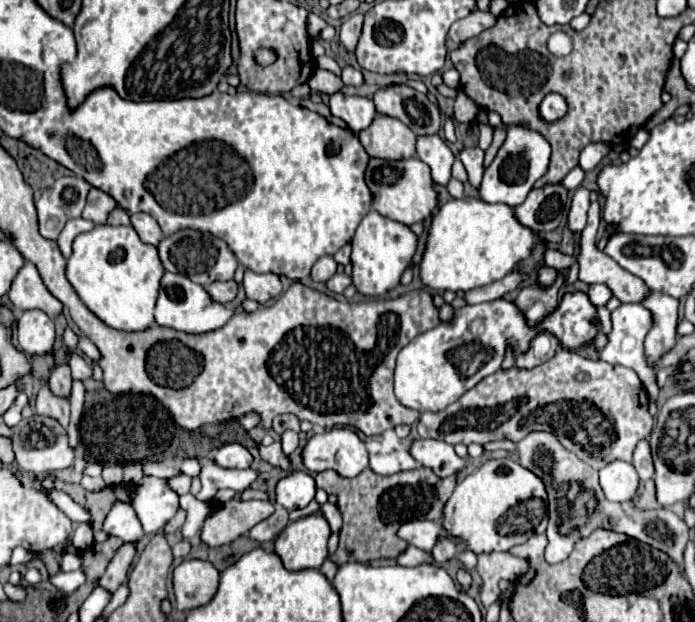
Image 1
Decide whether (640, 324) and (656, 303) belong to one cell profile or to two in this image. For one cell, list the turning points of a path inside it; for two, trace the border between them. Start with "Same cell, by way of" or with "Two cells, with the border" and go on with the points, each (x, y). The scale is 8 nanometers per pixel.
Two cells, with the border (641, 303), (644, 308), (650, 311), (652, 317), (652, 327), (645, 337), (644, 344), (645, 357), (647, 363), (651, 366)

